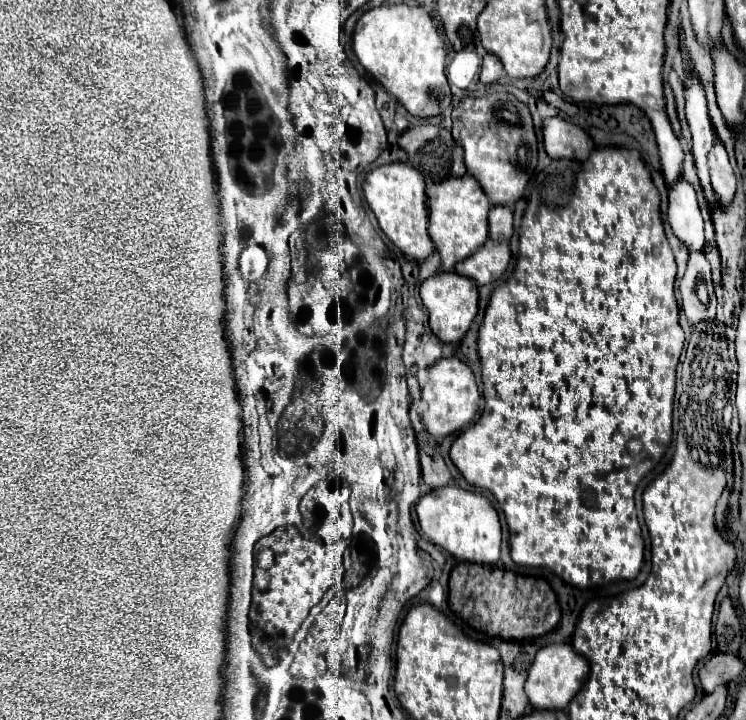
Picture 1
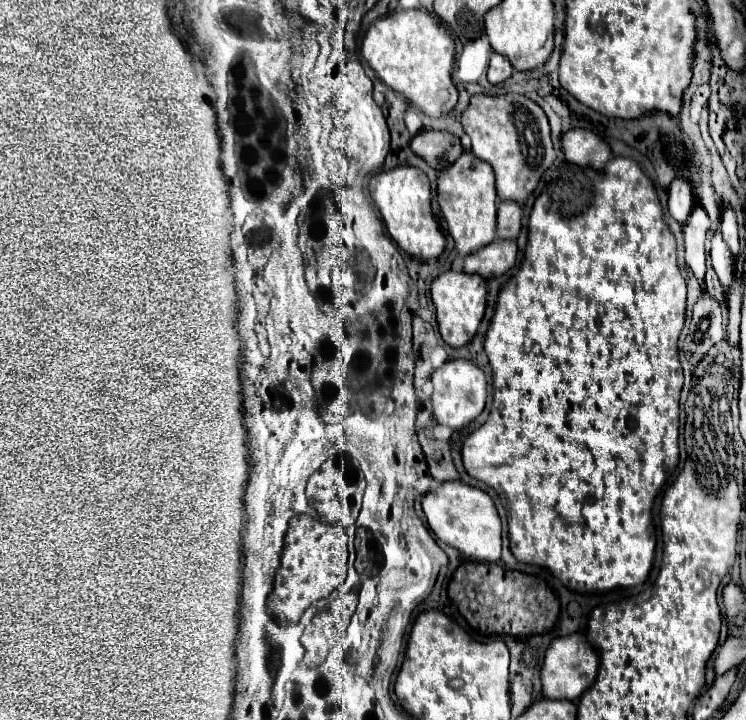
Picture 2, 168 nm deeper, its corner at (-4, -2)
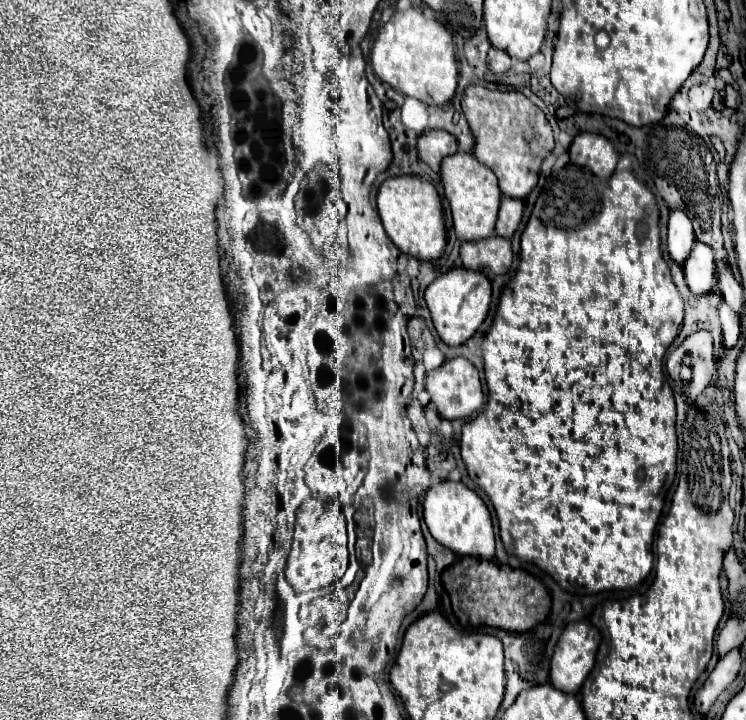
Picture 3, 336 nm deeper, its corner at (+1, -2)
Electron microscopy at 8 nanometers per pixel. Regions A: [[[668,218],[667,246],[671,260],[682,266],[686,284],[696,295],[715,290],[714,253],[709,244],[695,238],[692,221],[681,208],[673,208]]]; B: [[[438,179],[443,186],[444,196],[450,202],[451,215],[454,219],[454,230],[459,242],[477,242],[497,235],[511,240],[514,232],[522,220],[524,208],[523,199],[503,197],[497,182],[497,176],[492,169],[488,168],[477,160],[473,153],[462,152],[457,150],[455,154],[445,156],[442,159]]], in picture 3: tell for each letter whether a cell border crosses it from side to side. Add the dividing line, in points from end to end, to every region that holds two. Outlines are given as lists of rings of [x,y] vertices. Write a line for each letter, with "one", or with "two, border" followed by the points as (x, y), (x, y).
A: two, border (696, 238), (689, 252), (682, 266)
B: two, border (502, 196), (494, 224), (495, 234)

